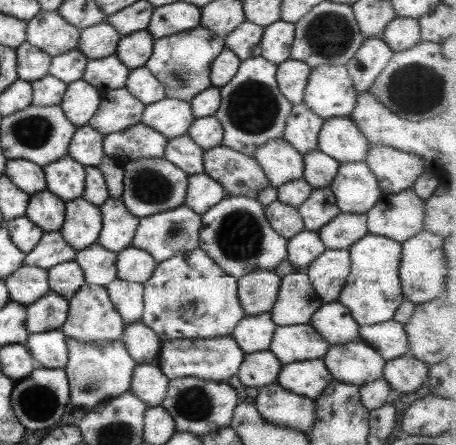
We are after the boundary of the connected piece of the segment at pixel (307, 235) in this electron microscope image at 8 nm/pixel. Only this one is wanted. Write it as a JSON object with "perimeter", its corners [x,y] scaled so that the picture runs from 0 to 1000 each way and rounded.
{"perimeter":[[[662,517],[627,544],[629,582],[649,607],[673,602],[711,562],[695,521]]]}

